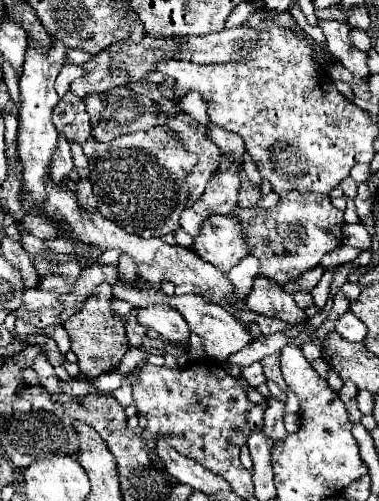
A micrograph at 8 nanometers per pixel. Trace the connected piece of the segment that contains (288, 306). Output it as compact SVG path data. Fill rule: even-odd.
M263 277L255 279L253 291L249 293L245 305L261 315L267 317L279 317L285 323L299 325L307 321L307 315L303 309L299 309L289 293L285 293L277 283L269 283Z

